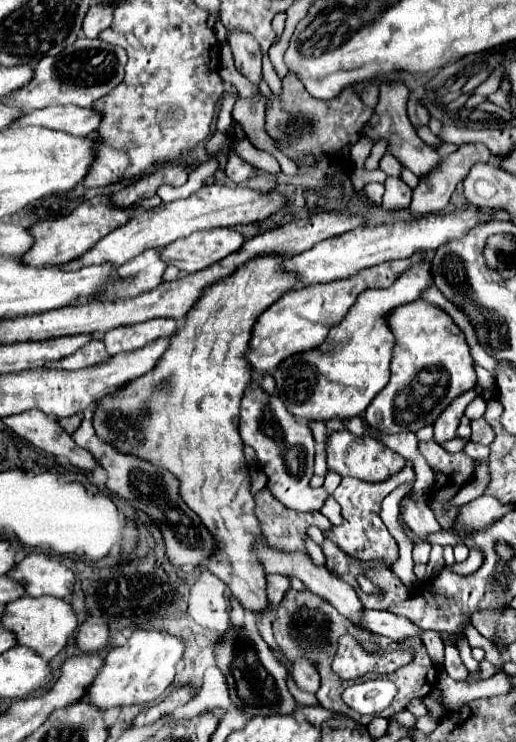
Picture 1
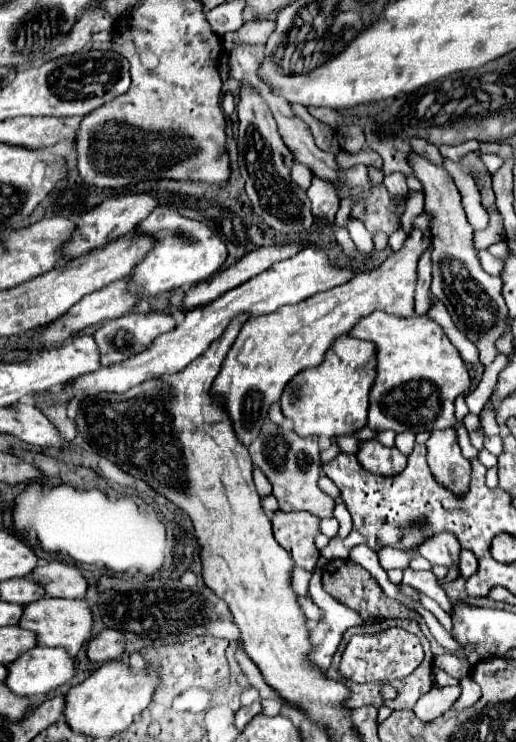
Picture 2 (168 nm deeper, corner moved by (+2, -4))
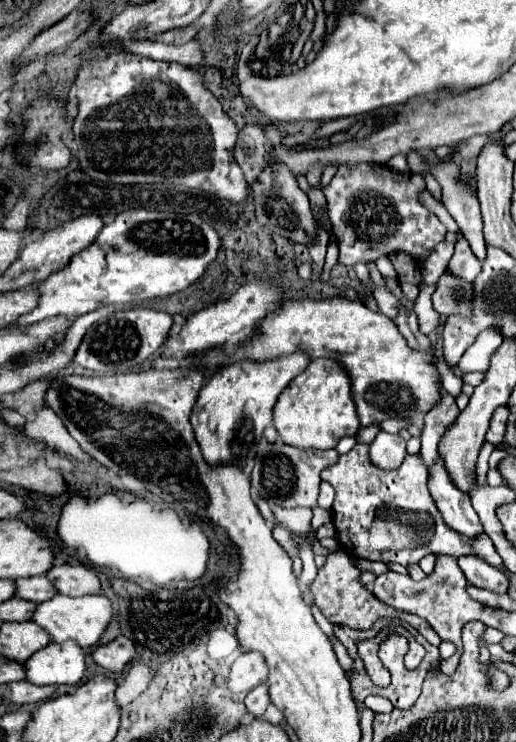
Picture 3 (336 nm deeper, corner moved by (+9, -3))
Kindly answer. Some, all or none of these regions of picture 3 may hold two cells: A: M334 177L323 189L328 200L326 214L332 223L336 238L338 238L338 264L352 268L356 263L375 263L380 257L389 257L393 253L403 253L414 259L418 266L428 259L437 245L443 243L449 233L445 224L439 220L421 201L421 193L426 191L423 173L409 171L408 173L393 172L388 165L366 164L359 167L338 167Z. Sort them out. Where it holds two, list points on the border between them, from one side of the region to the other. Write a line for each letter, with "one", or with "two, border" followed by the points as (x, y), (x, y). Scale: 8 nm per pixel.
A: one

